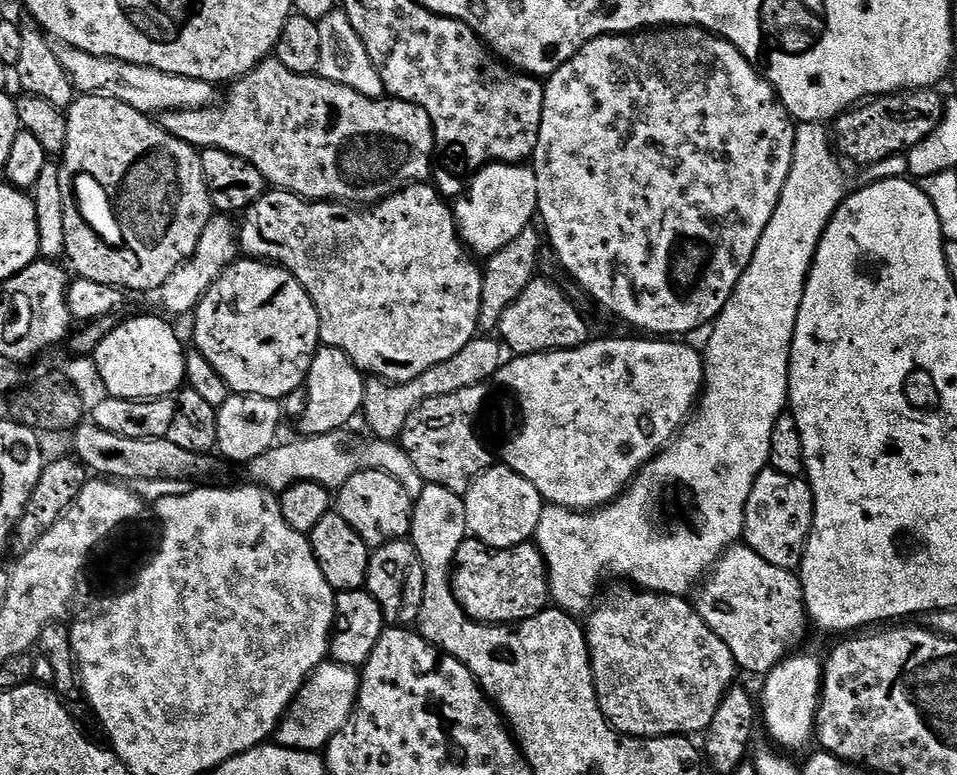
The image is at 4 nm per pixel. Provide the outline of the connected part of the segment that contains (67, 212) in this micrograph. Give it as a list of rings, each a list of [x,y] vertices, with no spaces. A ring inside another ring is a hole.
[[[77,95],[66,109],[66,119],[68,133],[58,164],[66,259],[76,267],[77,277],[112,285],[119,290],[159,290],[176,268],[191,260],[202,238],[202,230],[206,230],[214,215],[206,178],[202,174],[200,152],[174,138],[151,115],[109,96]]]

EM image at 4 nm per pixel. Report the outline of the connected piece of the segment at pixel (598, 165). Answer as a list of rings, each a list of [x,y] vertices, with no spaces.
[[[656,26],[651,30],[641,30],[631,34],[609,34],[606,36],[596,36],[586,46],[582,46],[574,54],[574,58],[568,61],[547,77],[544,84],[544,109],[542,110],[542,122],[540,123],[540,133],[538,134],[538,146],[533,154],[530,166],[538,178],[538,216],[544,219],[543,231],[546,238],[552,242],[556,250],[556,256],[560,259],[565,270],[594,296],[598,303],[609,308],[616,315],[621,316],[628,324],[633,324],[636,328],[642,328],[643,333],[655,334],[660,338],[676,338],[679,332],[692,332],[695,328],[700,328],[703,324],[711,325],[719,316],[720,311],[728,305],[728,300],[732,296],[736,283],[742,278],[742,274],[748,268],[748,263],[754,258],[754,250],[758,250],[758,242],[762,238],[762,230],[770,222],[774,210],[778,206],[778,198],[782,194],[782,186],[786,186],[786,178],[790,174],[792,165],[792,155],[794,154],[794,142],[796,141],[796,128],[788,111],[784,109],[784,103],[777,97],[776,90],[769,82],[767,75],[757,65],[752,64],[742,53],[737,50],[723,36],[718,36],[714,32],[699,26]]]

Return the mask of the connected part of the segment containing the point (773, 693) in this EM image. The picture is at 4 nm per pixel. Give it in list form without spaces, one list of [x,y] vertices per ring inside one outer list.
[[[793,655],[786,666],[767,673],[764,684],[764,720],[772,736],[788,748],[800,748],[814,736],[816,709],[820,706],[822,676],[812,656]]]

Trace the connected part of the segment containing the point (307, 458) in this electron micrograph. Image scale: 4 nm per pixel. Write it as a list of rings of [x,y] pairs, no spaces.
[[[339,435],[307,436],[302,440],[292,440],[289,444],[277,443],[260,455],[253,455],[247,465],[248,472],[253,476],[257,485],[263,486],[273,494],[283,494],[293,484],[316,483],[329,490],[339,488],[350,479],[355,472],[385,472],[390,474],[410,494],[415,502],[424,489],[424,479],[414,470],[414,462],[405,454],[399,443],[391,440],[369,439],[369,444],[364,444],[360,452],[356,448],[344,448],[339,440]]]

